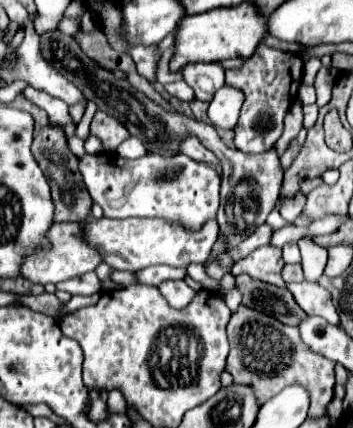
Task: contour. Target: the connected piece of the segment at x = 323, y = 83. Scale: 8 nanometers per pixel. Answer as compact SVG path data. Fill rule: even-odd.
M322 66L314 78L314 88L316 88L316 94L318 94L318 106L324 106L330 98L332 98L332 88L334 88L334 80L332 76L328 74L328 68Z

